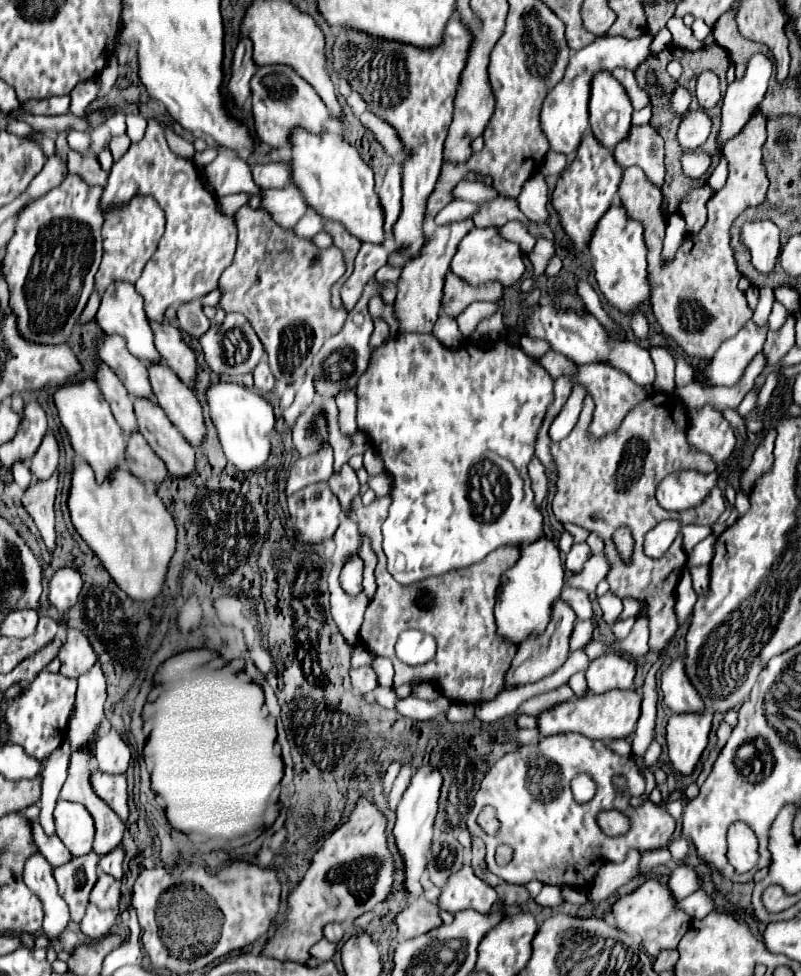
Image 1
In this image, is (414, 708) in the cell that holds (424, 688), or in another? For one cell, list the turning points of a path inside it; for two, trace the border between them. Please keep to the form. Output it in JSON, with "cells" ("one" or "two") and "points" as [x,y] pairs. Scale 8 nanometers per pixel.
{"cells":"two","points":[[411,696],[422,700],[434,701],[435,699],[438,699],[441,695]]}

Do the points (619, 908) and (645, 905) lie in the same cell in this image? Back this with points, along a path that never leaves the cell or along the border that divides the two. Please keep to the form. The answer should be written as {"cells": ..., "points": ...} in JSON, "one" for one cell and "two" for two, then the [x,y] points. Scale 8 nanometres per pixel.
{"cells":"one","points":[[623,904]]}

